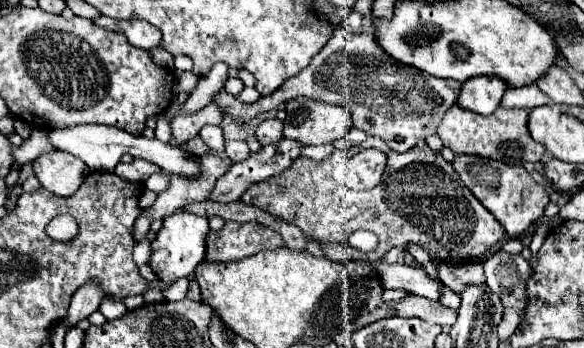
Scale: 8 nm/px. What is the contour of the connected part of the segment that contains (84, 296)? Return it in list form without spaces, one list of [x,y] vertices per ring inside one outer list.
[[[89,282],[89,284],[81,286],[71,298],[71,306],[65,316],[67,328],[75,328],[81,320],[89,318],[99,308],[101,300],[103,300],[103,290],[97,284]]]

